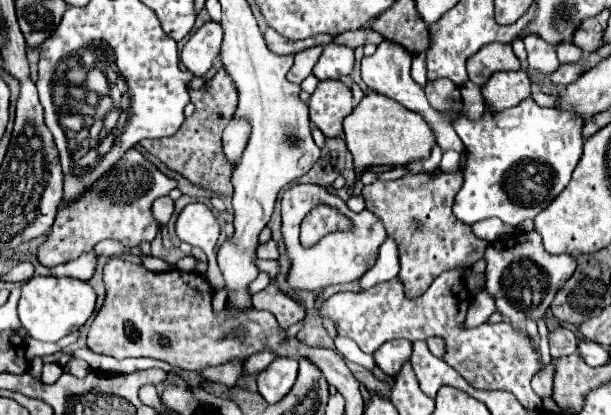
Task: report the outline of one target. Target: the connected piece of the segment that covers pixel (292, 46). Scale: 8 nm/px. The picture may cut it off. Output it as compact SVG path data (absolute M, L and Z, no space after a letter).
M269 28L265 32L265 42L267 42L269 50L275 52L275 54L297 54L297 52L307 50L307 48L317 46L317 44L329 44L331 36L329 34L319 34L319 36L311 36L307 40L287 40L281 34L277 34L273 28Z

